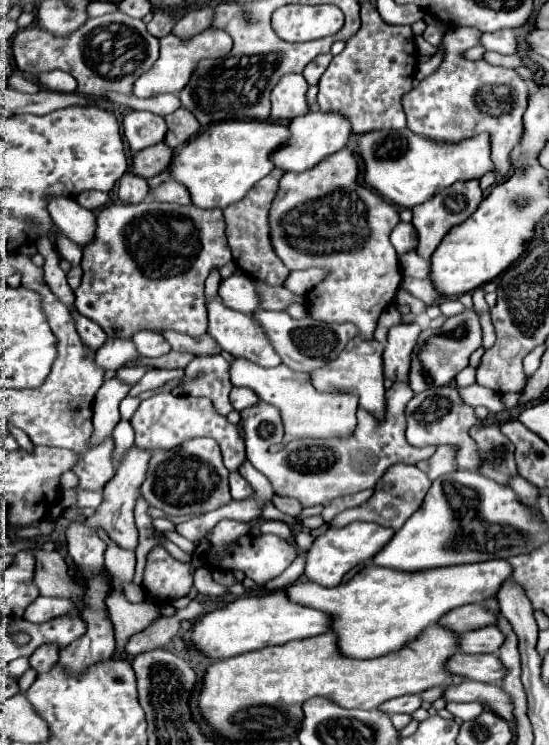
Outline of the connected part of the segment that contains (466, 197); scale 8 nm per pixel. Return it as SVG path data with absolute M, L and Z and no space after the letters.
M471 179L471 181L457 181L453 183L451 187L439 191L433 199L413 207L413 225L417 229L417 237L419 237L419 245L417 245L417 253L423 257L423 259L429 259L431 253L435 251L435 247L439 245L439 241L443 239L443 235L457 223L465 221L475 209L477 205L481 203L483 199L483 191L479 187L479 181L477 179Z

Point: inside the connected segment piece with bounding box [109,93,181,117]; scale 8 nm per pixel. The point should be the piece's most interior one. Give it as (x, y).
(162, 105)

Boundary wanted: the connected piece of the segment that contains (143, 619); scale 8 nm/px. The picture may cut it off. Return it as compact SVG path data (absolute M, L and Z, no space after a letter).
M117 585L107 599L107 609L115 627L115 652L119 655L125 652L124 647L131 635L143 631L159 617L159 607L149 607L147 603L129 603Z

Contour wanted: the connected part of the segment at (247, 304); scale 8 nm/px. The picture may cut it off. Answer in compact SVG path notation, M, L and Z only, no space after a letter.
M231 275L229 279L223 279L219 285L219 297L225 307L241 313L251 313L259 305L253 279L249 279L247 275Z

